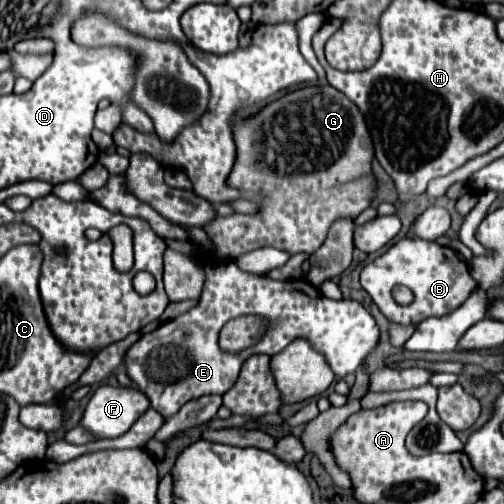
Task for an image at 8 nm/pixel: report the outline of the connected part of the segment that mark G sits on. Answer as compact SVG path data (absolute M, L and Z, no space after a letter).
M306 85L302 89L290 91L286 95L282 95L280 99L268 103L266 107L262 107L258 113L242 119L242 121L232 121L232 133L236 133L236 165L232 167L232 177L228 177L228 185L232 185L234 189L242 189L242 191L252 191L252 193L262 193L260 199L260 209L254 215L242 215L242 213L234 213L228 217L216 217L212 219L208 225L204 225L202 229L208 233L208 237L212 237L212 249L198 249L198 261L202 265L216 265L218 261L236 261L240 255L250 253L254 249L262 249L262 247L276 247L280 251L286 251L290 255L296 253L308 253L312 255L326 239L326 233L330 229L330 225L340 219L340 217L358 217L366 207L370 207L372 199L376 197L376 177L372 173L372 135L368 133L368 125L364 125L364 115L360 113L360 109L356 109L356 105L352 105L352 101L348 101L348 97L344 97L344 93L340 93L338 89L332 89L332 85Z

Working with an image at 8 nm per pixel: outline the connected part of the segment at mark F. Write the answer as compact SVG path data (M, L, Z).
M100 385L94 395L90 397L84 417L82 417L82 427L88 429L92 435L102 437L102 439L114 439L124 435L146 411L150 409L148 397L136 389L136 387L112 387L112 385Z

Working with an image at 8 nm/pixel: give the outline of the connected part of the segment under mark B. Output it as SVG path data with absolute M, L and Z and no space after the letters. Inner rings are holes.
M400 239L398 243L394 243L386 253L376 257L362 269L360 283L384 313L384 317L400 325L418 325L428 317L448 315L458 309L478 287L470 275L470 265L466 261L460 261L458 253L452 247L440 247L422 239ZM394 285L410 287L414 291L414 301L410 305L398 305L392 299Z

